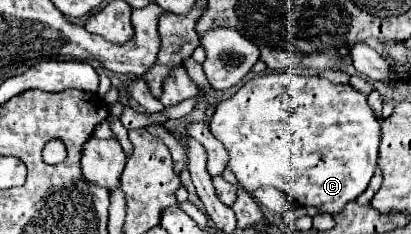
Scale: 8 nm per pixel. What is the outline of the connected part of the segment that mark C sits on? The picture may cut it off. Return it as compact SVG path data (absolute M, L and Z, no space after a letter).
M272 73L272 75L262 75L262 77L254 77L250 79L234 97L222 101L210 123L208 129L212 131L212 135L224 145L224 149L228 151L230 159L228 159L228 169L236 175L238 183L242 189L246 189L248 193L254 193L258 187L268 185L268 187L276 187L280 189L292 203L296 205L312 205L322 209L324 213L340 213L344 209L344 205L348 201L354 201L360 193L364 193L364 189L370 183L370 177L376 169L376 161L378 161L378 143L380 143L380 121L374 117L374 111L368 107L366 103L366 95L354 91L350 85L334 85L328 79L322 77L302 77L302 75L294 75L294 73Z

